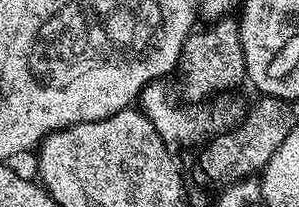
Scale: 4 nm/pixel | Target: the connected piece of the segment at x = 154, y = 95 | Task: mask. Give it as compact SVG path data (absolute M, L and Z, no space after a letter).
M164 81L147 83L140 91L138 107L144 112L150 125L154 125L154 129L158 129L158 137L162 137L162 141L173 148L188 147L191 143L207 144L209 139L236 126L242 118L242 107L240 111L239 101L228 99L232 97L213 98L203 104L205 107L201 111L191 111L188 107L180 107L181 96L179 94L176 96L166 84L167 82Z

